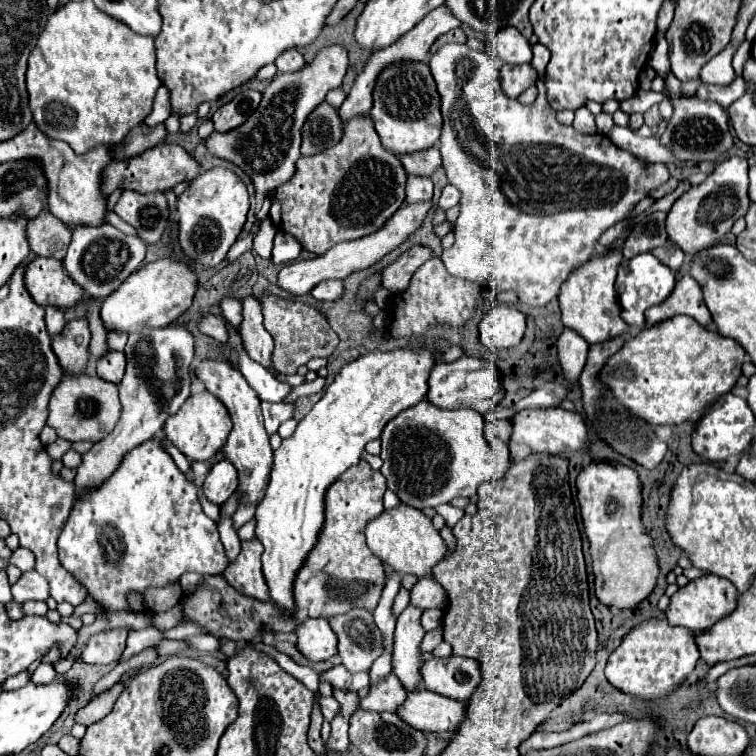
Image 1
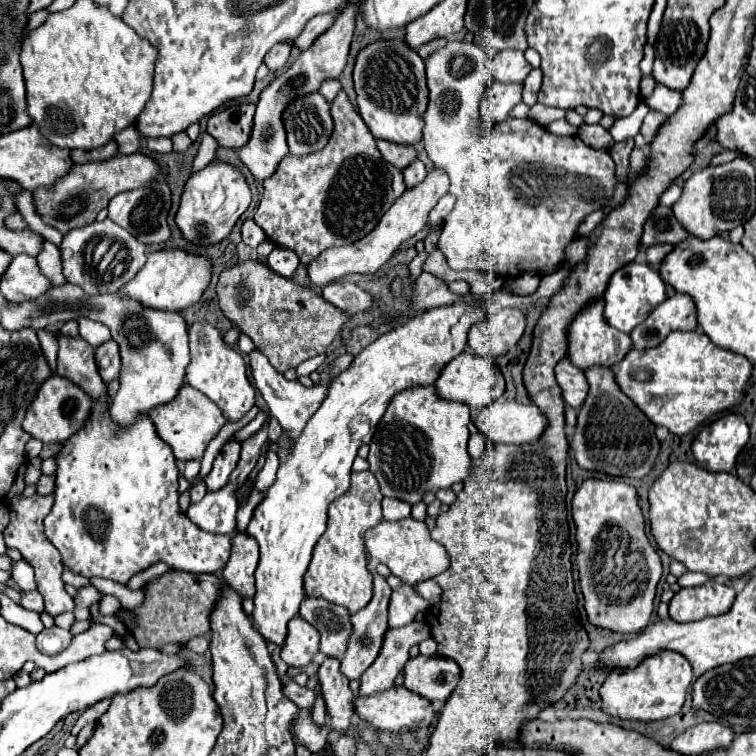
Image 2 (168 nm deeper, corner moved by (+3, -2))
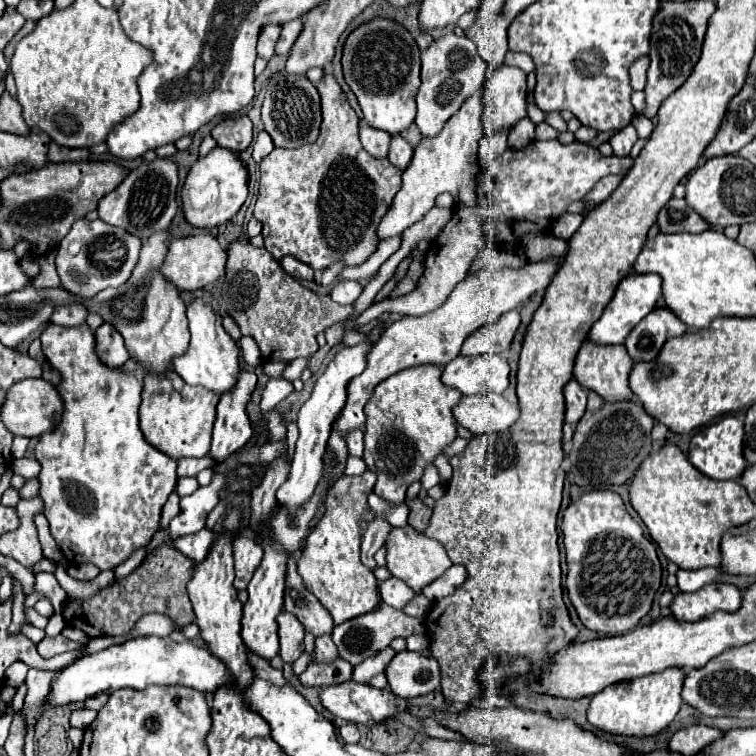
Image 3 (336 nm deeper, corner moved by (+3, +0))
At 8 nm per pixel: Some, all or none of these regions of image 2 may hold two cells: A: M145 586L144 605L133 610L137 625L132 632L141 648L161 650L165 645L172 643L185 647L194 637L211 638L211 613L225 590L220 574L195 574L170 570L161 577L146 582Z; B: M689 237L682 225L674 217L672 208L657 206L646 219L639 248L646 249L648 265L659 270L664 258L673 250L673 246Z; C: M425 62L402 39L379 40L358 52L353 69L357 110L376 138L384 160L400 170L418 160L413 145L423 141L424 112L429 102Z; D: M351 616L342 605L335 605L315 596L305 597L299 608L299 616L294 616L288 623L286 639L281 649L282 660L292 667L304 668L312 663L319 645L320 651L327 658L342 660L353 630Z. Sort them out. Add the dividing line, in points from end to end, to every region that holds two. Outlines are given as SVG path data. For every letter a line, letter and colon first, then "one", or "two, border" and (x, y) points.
A: one
B: two, border (672, 246), (669, 243), (657, 243), (645, 248)
C: two, border (376, 140), (381, 138), (412, 146)
D: two, border (299, 616), (317, 630), (319, 644)

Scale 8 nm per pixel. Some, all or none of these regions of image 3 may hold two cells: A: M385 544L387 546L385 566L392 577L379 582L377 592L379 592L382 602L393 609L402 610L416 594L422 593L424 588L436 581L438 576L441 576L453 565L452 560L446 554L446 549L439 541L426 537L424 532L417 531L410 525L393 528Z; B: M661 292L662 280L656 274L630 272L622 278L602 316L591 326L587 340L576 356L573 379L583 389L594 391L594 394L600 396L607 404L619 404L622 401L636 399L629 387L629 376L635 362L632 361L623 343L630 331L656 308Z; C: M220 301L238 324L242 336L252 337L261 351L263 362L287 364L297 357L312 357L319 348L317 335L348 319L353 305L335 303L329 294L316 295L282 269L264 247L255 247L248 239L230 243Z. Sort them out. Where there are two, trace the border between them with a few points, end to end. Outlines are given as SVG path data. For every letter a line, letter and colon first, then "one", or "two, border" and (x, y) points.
A: two, border (392, 576), (397, 576), (416, 593)
B: two, border (586, 340), (590, 340), (595, 344), (622, 344)
C: one

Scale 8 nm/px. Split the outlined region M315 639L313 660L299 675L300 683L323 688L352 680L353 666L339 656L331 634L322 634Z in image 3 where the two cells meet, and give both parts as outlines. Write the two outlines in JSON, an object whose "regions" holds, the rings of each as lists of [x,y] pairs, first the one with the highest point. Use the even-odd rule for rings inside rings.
{"regions":[[[[322,634],[322,636],[315,639],[313,660],[322,662],[323,664],[337,660],[339,653],[336,650],[336,644],[332,641],[331,634]]],[[[340,656],[334,662],[323,664],[322,662],[311,660],[306,666],[306,670],[299,675],[302,685],[323,688],[327,685],[342,684],[352,680],[353,666]]]]}

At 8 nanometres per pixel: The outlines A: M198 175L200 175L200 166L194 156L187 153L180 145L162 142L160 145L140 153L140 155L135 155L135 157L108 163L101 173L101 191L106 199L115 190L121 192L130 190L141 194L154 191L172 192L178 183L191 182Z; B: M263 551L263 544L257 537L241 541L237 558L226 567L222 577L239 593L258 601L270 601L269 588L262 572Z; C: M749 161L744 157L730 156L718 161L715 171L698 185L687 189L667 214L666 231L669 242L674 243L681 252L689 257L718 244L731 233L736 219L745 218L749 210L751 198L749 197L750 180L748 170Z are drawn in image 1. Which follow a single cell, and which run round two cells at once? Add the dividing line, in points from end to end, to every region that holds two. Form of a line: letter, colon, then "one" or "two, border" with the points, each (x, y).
A: one
B: one
C: one

